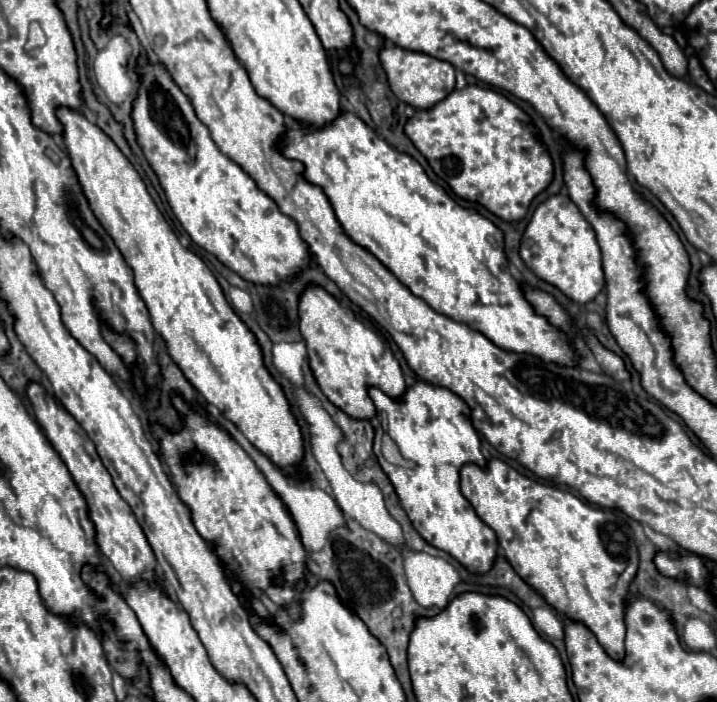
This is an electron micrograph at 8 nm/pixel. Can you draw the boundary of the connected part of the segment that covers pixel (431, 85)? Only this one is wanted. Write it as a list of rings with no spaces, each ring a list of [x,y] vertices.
[[[387,44],[385,50],[381,50],[379,58],[381,58],[381,66],[387,74],[387,80],[389,80],[393,94],[399,100],[403,100],[415,108],[431,108],[441,98],[451,94],[455,88],[455,68],[449,62],[437,60],[429,54],[411,52],[411,50],[405,50],[401,46]]]

